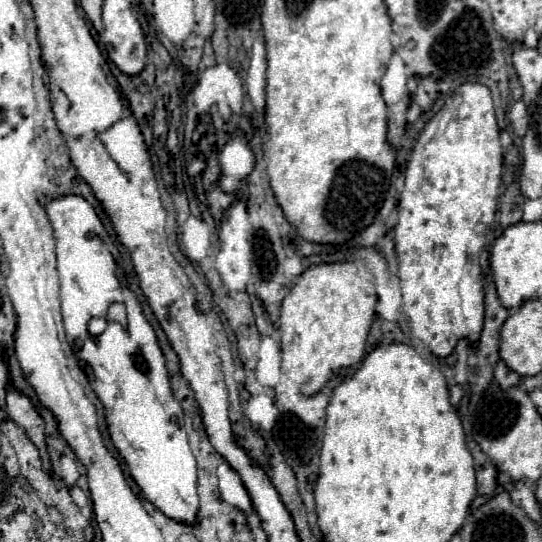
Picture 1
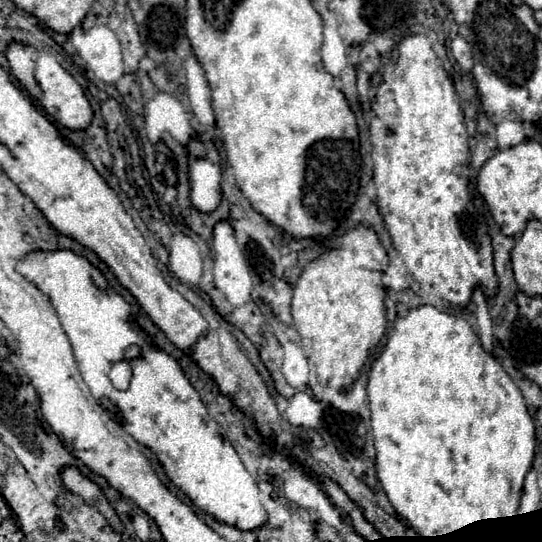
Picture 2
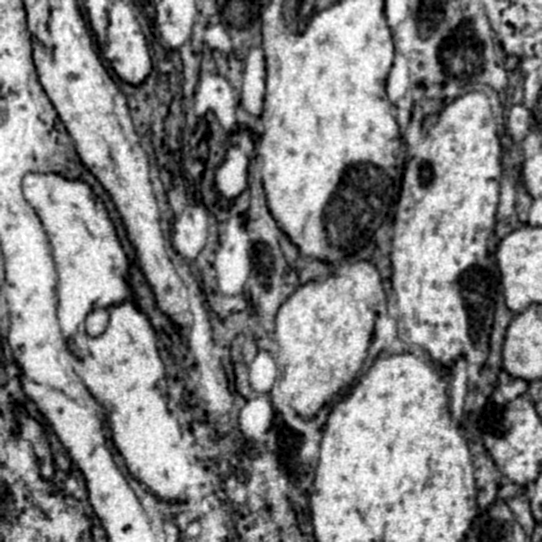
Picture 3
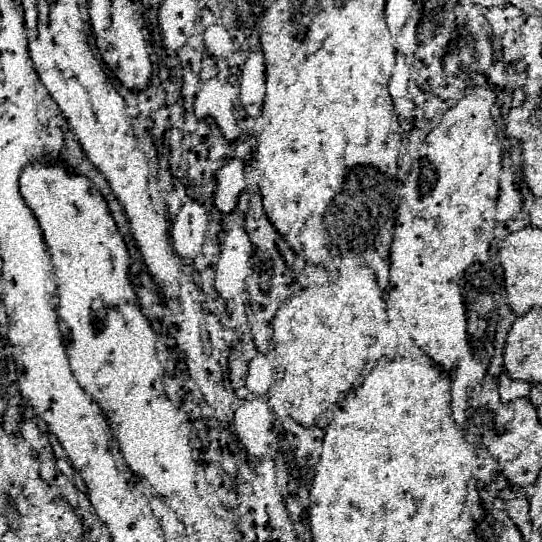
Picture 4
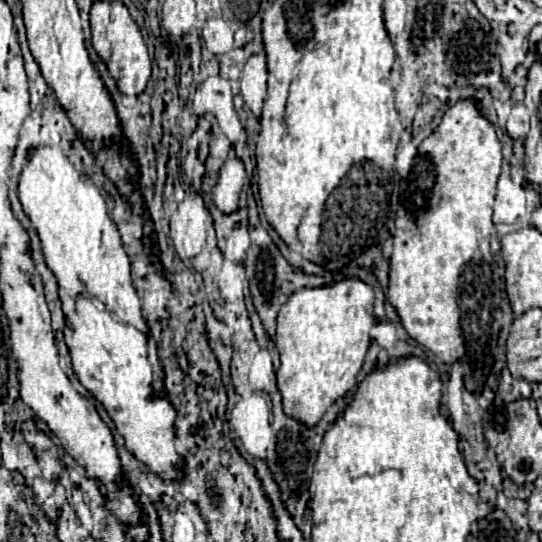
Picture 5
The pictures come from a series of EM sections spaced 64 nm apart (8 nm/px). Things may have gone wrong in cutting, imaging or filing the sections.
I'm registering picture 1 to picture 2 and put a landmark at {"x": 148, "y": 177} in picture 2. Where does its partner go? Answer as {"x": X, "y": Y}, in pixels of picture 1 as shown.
{"x": 182, "y": 145}

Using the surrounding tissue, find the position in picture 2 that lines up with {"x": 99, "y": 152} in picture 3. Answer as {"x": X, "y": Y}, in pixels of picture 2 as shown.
{"x": 71, "y": 209}

